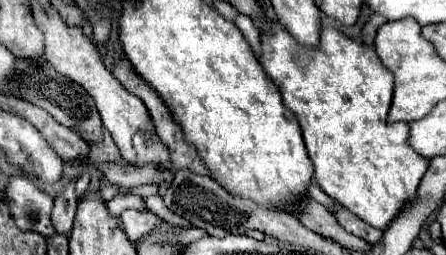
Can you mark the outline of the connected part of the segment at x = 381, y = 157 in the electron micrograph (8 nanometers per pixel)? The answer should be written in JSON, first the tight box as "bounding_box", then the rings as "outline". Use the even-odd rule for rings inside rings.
{"bounding_box":[260,19,430,231],"outline":[[[274,19],[268,31],[262,33],[260,63],[270,79],[278,85],[284,105],[300,121],[308,157],[314,163],[314,181],[342,207],[350,209],[368,225],[384,231],[394,217],[398,217],[400,211],[416,199],[416,189],[430,165],[430,159],[424,159],[408,145],[408,123],[390,125],[386,121],[392,103],[394,77],[382,67],[374,47],[360,45],[334,27],[322,27],[320,47],[310,49],[294,41],[288,31],[284,33],[282,25]]]}

